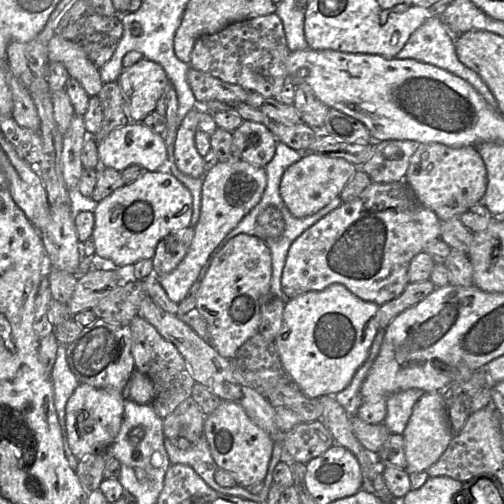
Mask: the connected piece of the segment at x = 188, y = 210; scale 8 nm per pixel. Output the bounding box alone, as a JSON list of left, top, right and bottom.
[92,171,192,274]

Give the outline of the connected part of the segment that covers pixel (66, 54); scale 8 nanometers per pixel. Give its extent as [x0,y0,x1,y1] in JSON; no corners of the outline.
[48,35,104,97]

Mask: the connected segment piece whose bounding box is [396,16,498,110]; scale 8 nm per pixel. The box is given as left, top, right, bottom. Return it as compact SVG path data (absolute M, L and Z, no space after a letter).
M434 16L427 19L408 39L403 49L396 55L398 59L414 59L420 62L432 64L439 68L445 69L454 75L466 80L493 109L498 110L498 103L494 95L473 70L466 67L460 62L456 53L455 36L453 36L446 24L442 21L441 16Z

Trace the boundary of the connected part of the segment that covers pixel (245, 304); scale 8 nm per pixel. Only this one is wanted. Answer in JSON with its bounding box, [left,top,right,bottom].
[196,234,271,359]

